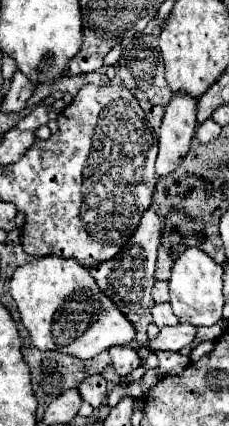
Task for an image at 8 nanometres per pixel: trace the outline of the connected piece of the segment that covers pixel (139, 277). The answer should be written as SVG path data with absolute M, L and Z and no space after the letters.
M153 203L143 213L137 231L129 237L127 245L121 249L121 253L117 253L117 257L89 269L93 273L93 279L97 281L99 289L103 293L109 293L109 299L115 301L115 305L119 305L121 313L125 313L125 317L129 317L129 321L133 321L133 327L137 329L135 339L139 345L143 345L147 341L147 327L149 327L149 323L153 323L151 305L155 301L151 297L151 289L153 289L153 281L155 281L157 245L161 241L161 221L159 221L155 209L157 207Z

